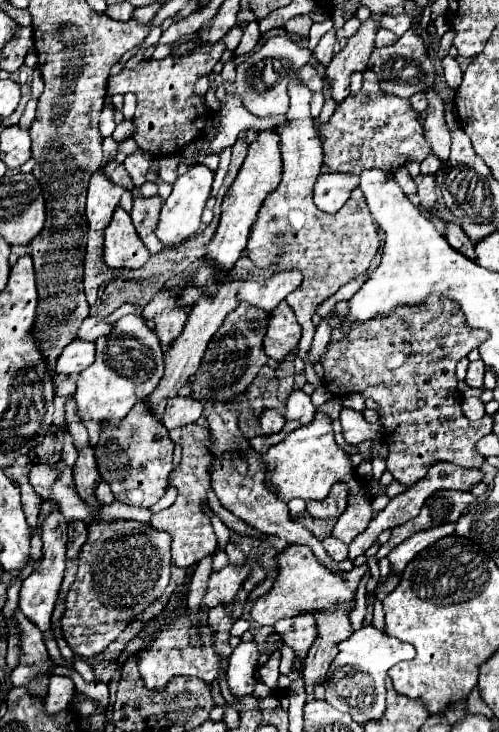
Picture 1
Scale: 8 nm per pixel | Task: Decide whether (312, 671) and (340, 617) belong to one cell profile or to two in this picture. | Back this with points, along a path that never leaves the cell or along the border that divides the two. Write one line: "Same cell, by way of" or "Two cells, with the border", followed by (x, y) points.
Same cell, by way of (323, 644)

